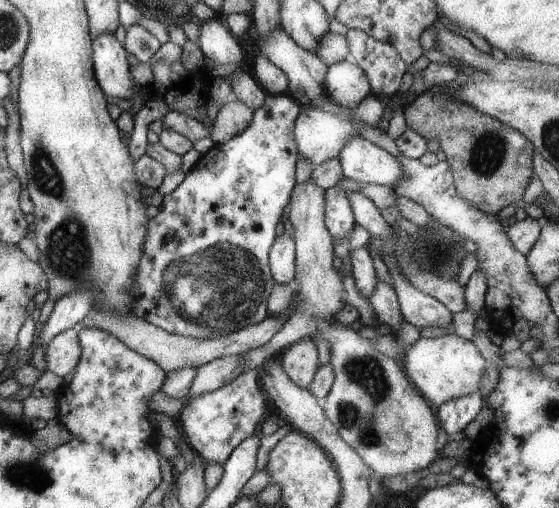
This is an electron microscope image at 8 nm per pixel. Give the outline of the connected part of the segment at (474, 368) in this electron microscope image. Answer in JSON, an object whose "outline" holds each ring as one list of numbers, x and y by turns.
{"outline":[[450,334,437,338,421,337,407,347,403,363,412,384,420,389,426,400,432,401,434,407,439,407,480,390,480,380,488,362,474,342]]}

